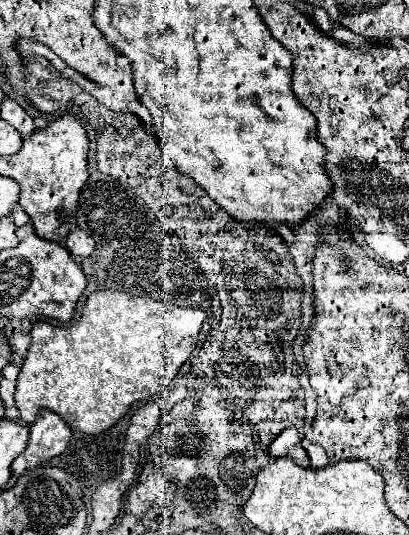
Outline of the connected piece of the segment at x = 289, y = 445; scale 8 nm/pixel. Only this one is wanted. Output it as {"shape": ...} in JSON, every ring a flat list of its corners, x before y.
{"shape":[[286,428,286,430,282,430,282,432,276,436,276,440,270,444,268,452,270,452,270,456,274,456,274,458,288,456,288,458,292,458,298,466,304,466,304,468,310,466,310,460,308,460,308,456,306,456,306,450,304,450,302,444,300,444,300,434,298,434,296,428]]}

